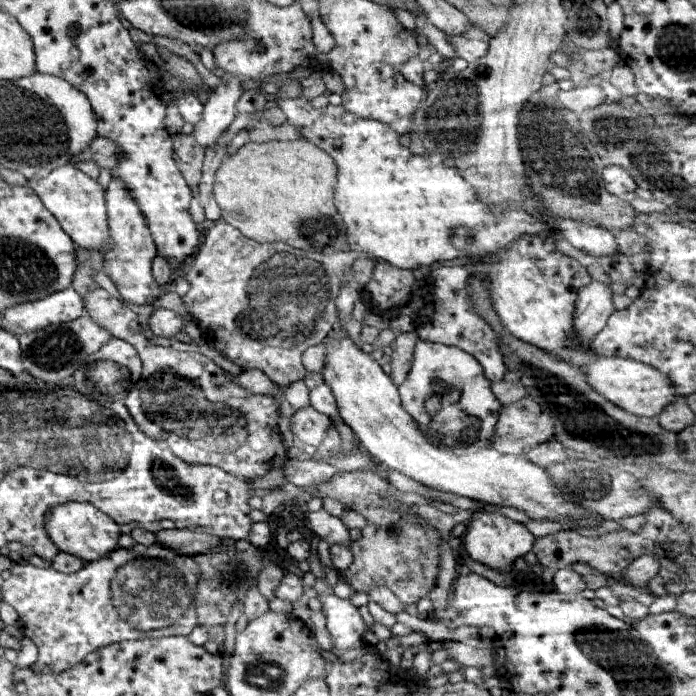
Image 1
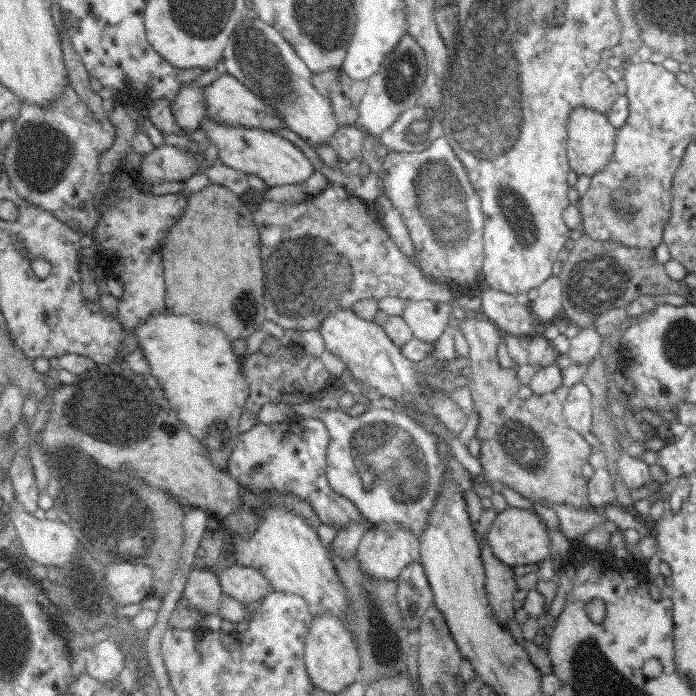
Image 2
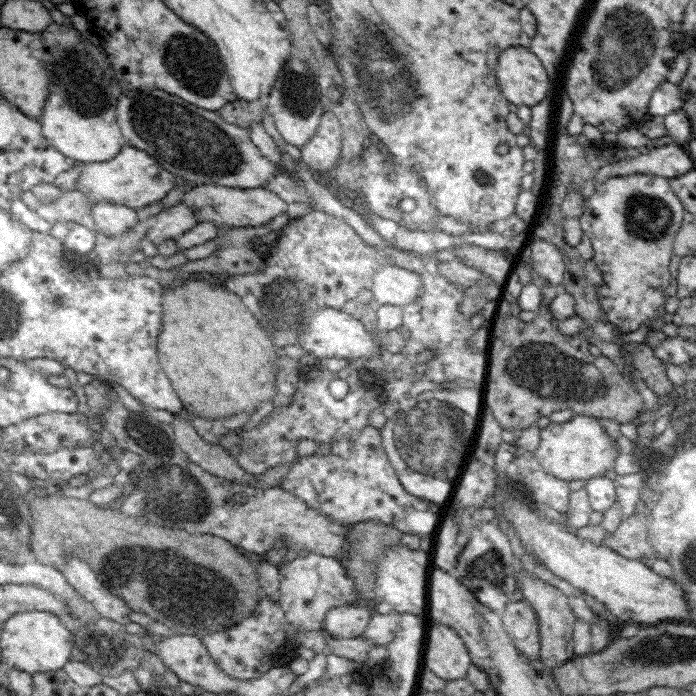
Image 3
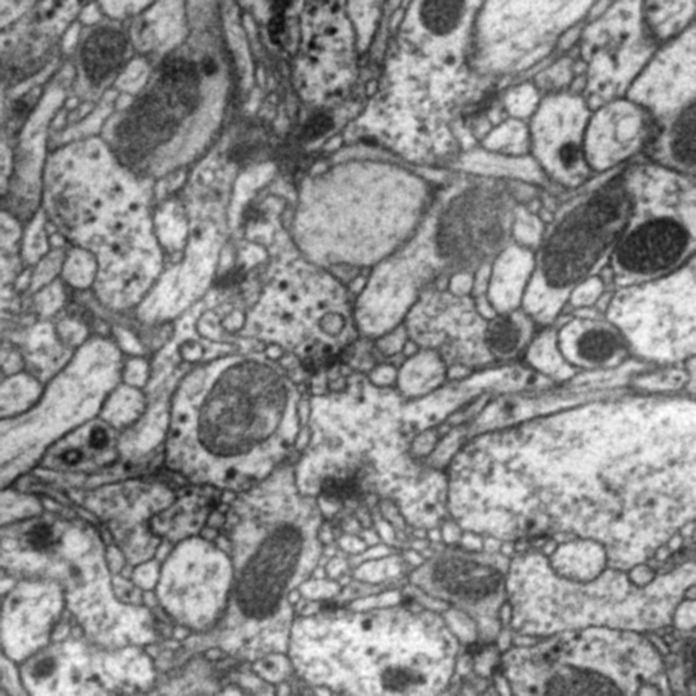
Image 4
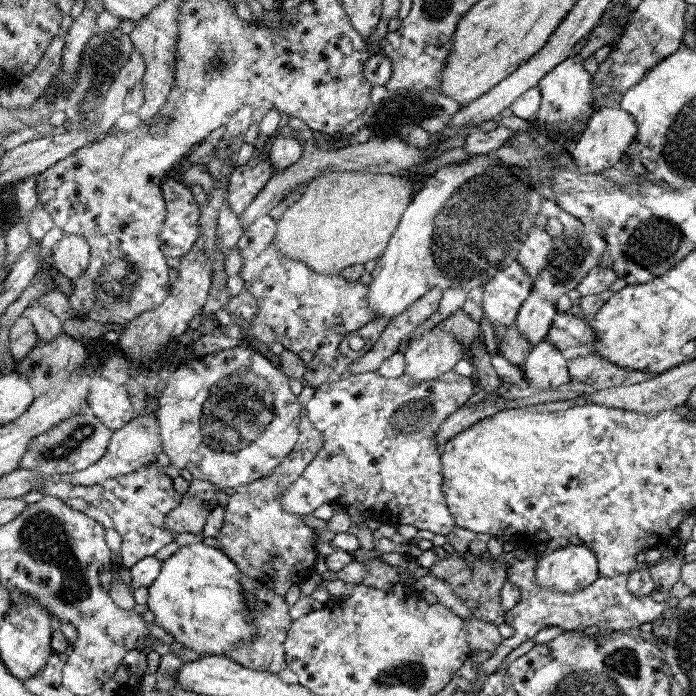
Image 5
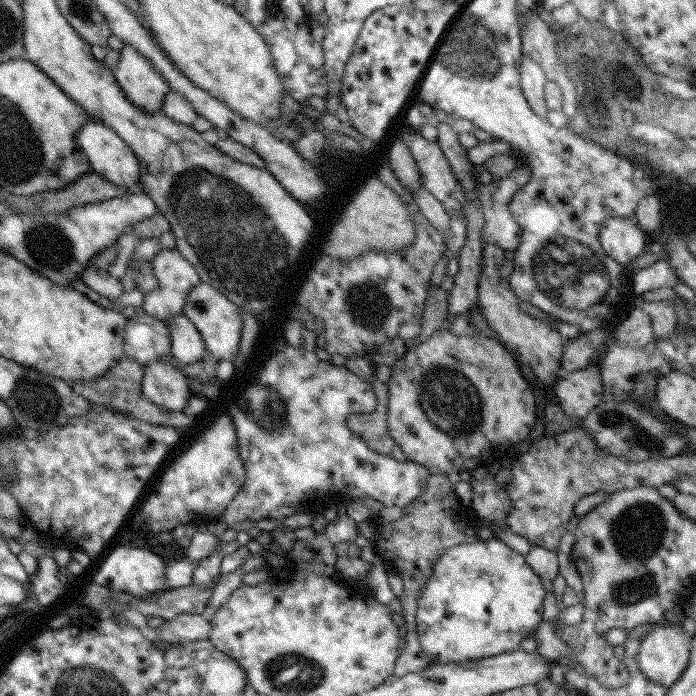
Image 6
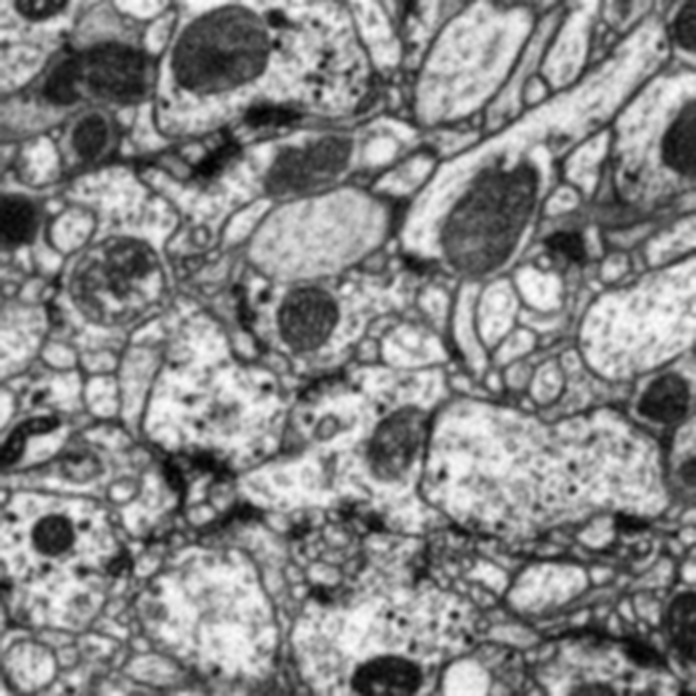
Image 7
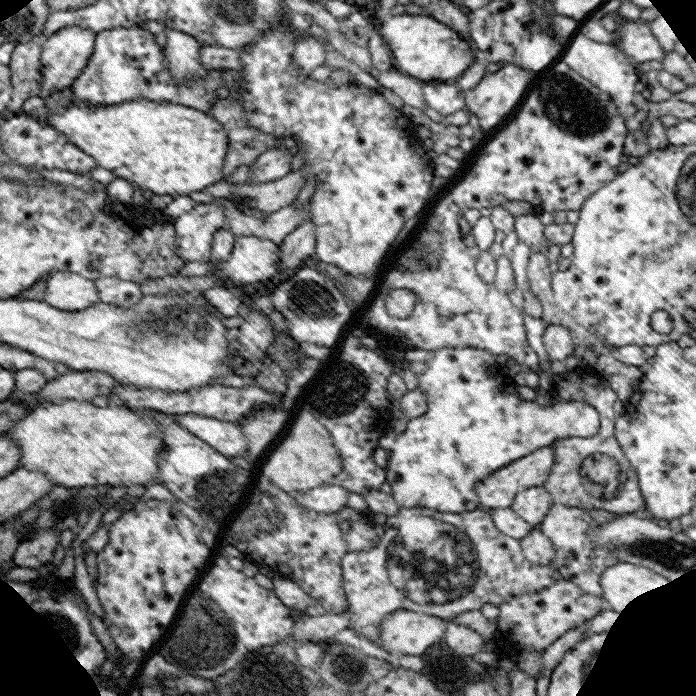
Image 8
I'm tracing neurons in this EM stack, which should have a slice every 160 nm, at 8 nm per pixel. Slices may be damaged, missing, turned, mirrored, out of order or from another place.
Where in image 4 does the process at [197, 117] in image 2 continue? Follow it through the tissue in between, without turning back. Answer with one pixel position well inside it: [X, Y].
[512, 138]

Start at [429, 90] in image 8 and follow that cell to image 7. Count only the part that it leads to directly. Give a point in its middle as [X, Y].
[489, 574]

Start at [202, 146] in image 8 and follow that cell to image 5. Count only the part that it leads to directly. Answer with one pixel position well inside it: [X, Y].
[644, 328]

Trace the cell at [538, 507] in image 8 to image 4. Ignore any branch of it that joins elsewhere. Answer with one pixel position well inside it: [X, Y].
[124, 407]

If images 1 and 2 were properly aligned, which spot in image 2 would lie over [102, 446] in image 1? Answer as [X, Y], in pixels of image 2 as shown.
[492, 127]

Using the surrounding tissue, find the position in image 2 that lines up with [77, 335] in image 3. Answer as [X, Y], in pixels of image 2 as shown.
[101, 226]

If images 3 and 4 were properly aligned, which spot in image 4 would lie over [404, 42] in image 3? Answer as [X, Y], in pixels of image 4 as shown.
[642, 453]

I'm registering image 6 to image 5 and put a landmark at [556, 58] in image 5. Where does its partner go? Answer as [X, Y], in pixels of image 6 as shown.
[149, 65]

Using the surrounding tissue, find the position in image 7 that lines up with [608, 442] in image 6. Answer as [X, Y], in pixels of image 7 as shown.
[77, 449]

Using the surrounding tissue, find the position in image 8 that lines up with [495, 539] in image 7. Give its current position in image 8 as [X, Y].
[414, 122]

